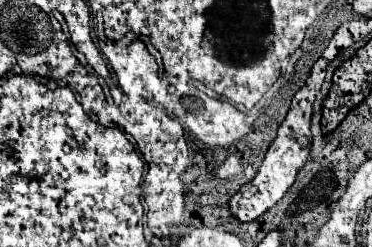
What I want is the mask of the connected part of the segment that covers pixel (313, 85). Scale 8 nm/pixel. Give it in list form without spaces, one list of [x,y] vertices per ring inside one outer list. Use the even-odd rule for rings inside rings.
[[[344,23],[340,29],[346,29],[346,31],[336,31],[332,41],[328,43],[328,47],[324,49],[322,57],[314,63],[312,67],[312,73],[306,81],[306,85],[294,95],[292,99],[292,105],[290,105],[290,111],[286,115],[286,119],[280,123],[278,127],[278,135],[276,139],[272,141],[266,157],[264,157],[264,163],[260,167],[260,171],[256,173],[256,177],[246,183],[238,195],[234,195],[230,199],[230,211],[234,217],[238,217],[238,221],[254,221],[256,217],[260,217],[262,213],[266,213],[276,201],[280,201],[284,197],[284,193],[290,189],[290,185],[294,183],[298,171],[304,167],[308,155],[310,155],[310,145],[312,145],[312,133],[310,133],[310,117],[312,117],[312,101],[316,99],[316,93],[320,91],[322,83],[324,83],[324,75],[326,75],[326,67],[330,61],[336,59],[338,51],[340,51],[340,45],[352,45],[354,43],[354,35],[350,33],[350,23]]]

